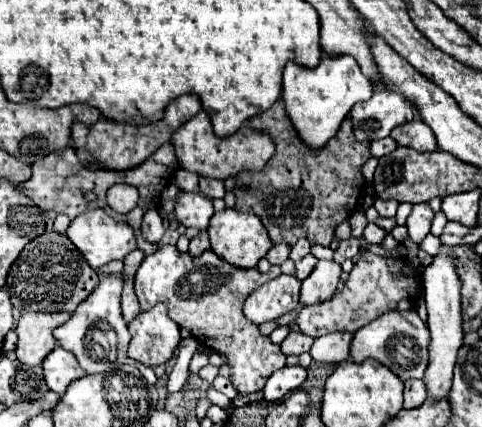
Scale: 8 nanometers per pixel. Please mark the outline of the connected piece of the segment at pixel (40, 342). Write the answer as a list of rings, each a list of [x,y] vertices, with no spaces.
[[[21,312],[21,318],[17,322],[17,336],[19,336],[19,342],[17,342],[17,358],[19,362],[27,364],[27,366],[41,366],[43,358],[55,350],[57,346],[57,340],[53,338],[53,330],[57,326],[61,326],[65,320],[69,318],[69,314],[45,314],[45,312]]]

